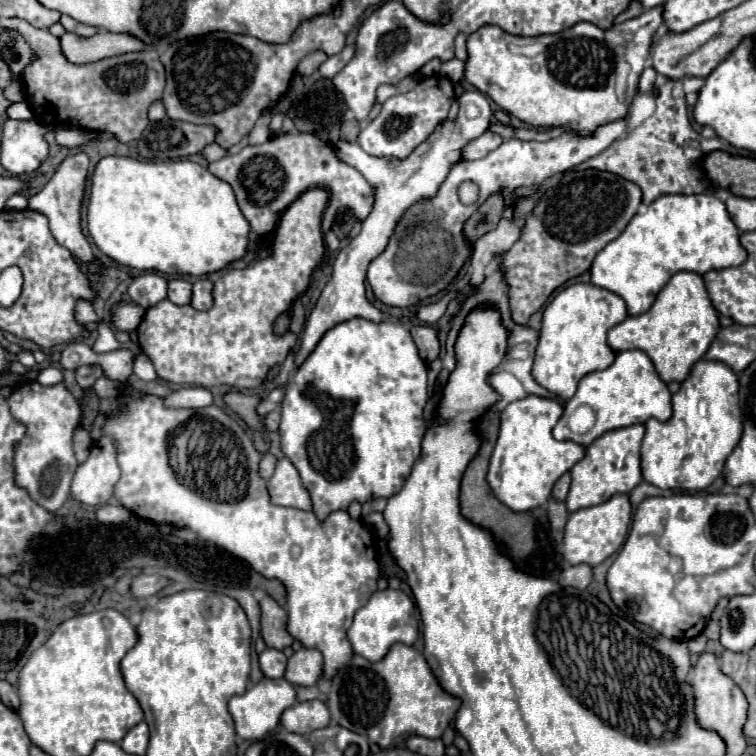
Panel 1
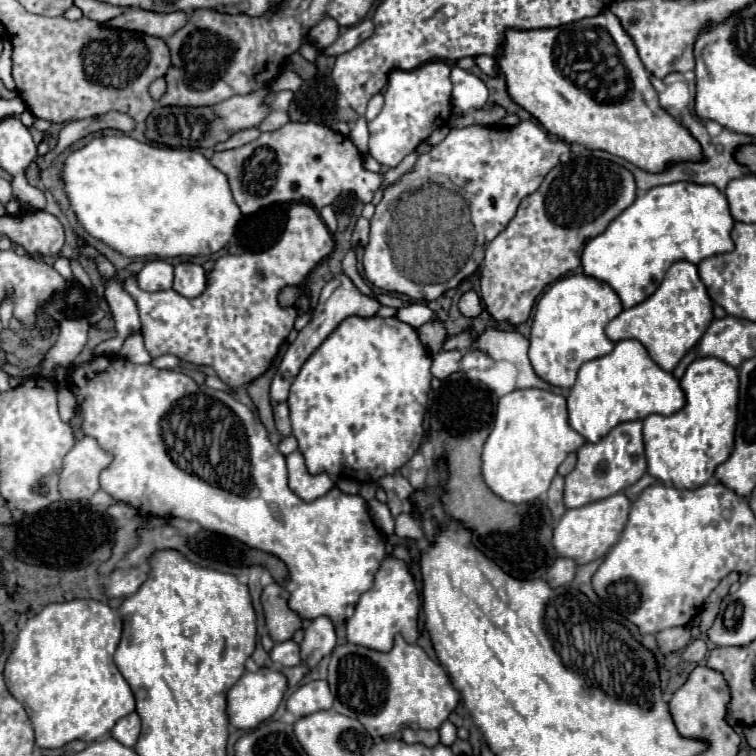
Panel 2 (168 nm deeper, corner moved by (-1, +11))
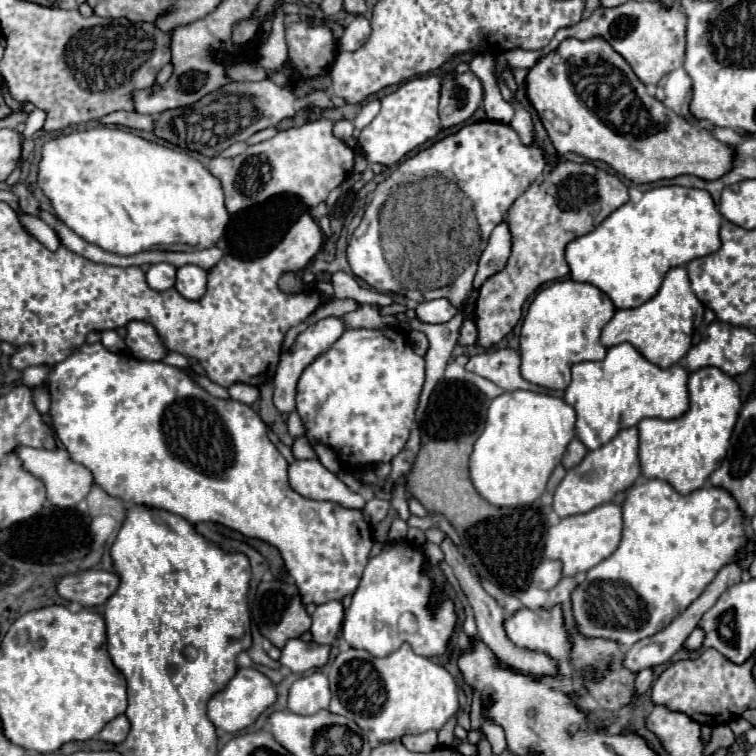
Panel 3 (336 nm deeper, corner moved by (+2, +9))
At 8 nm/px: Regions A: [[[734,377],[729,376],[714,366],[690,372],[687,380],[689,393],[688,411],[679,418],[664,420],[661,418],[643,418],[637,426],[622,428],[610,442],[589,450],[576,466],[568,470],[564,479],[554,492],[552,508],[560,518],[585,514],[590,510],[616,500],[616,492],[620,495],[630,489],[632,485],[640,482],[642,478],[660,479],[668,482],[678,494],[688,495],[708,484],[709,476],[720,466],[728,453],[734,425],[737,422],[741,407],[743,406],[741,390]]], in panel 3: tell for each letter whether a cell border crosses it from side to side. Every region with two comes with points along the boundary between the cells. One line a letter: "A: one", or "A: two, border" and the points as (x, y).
A: two, border (637, 426), (638, 457), (642, 477)

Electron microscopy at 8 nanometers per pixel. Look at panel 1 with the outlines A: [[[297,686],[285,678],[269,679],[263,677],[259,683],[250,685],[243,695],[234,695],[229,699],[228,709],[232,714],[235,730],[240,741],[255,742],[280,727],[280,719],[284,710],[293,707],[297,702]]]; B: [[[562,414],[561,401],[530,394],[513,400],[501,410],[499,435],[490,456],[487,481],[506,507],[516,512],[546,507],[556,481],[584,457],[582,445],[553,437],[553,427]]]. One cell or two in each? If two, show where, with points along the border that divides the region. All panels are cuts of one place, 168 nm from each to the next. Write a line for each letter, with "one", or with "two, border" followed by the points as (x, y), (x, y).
A: one
B: one

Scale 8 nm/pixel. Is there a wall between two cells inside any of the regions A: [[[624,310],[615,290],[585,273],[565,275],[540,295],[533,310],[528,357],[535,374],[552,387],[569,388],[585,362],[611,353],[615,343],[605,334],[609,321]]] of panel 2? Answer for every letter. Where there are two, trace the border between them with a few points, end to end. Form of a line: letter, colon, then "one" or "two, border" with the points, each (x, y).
A: one

